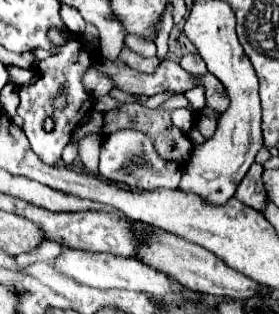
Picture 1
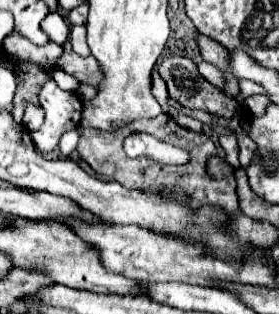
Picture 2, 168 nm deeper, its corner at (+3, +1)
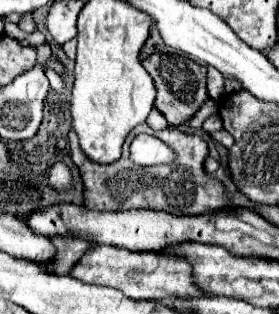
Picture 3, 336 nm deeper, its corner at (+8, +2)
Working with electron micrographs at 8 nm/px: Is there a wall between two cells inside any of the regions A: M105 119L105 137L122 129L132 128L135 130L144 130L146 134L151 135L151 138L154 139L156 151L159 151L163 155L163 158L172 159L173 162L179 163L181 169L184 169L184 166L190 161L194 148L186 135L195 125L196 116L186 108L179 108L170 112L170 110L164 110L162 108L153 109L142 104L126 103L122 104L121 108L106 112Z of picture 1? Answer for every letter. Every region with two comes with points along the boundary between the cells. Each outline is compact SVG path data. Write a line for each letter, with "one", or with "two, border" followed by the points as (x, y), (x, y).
A: two, border (171, 111), (169, 116), (171, 121), (186, 134)

